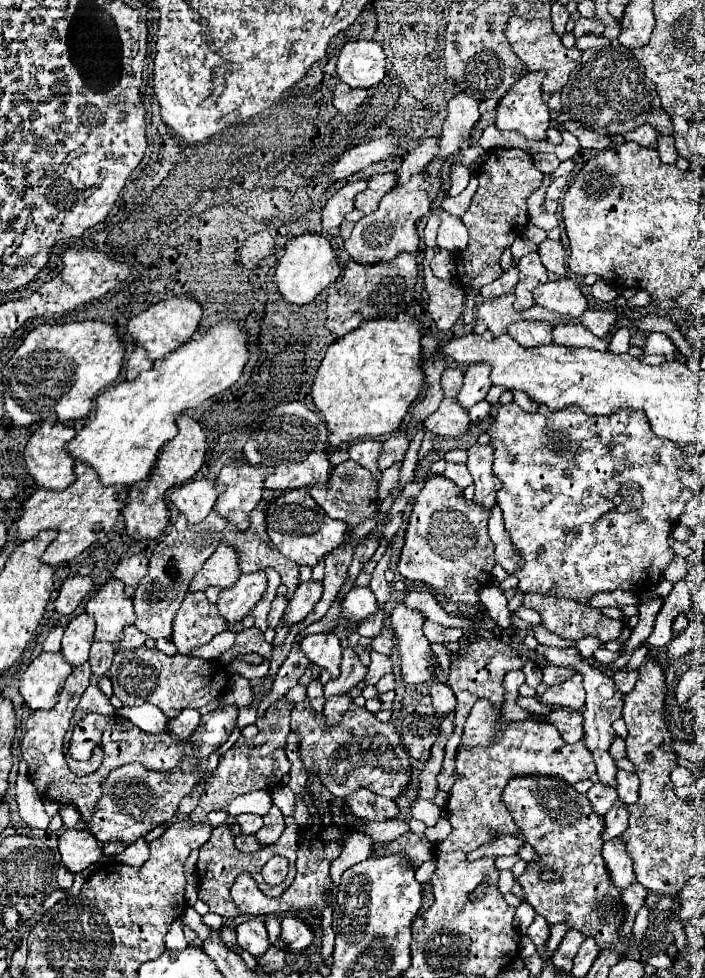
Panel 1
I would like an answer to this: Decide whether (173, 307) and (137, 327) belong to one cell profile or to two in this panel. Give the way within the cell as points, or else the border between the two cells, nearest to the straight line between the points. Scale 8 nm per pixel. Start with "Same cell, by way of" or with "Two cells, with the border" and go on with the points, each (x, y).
Same cell, by way of (154, 310)

